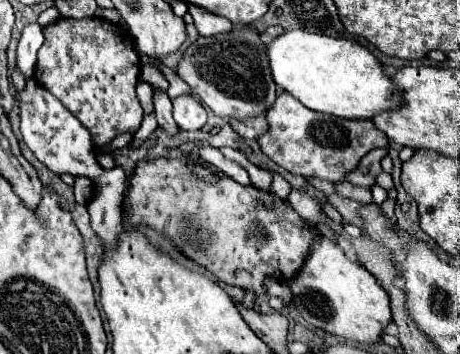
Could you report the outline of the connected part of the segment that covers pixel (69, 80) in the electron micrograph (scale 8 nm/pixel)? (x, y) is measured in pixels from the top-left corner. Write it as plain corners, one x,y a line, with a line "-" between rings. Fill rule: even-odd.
58,19
44,27
44,45
38,51
34,79
46,85
64,107
90,131
92,143
102,147
124,131
136,131
142,123
142,107
134,93
140,77
140,59
136,53
134,37
120,25
104,19

